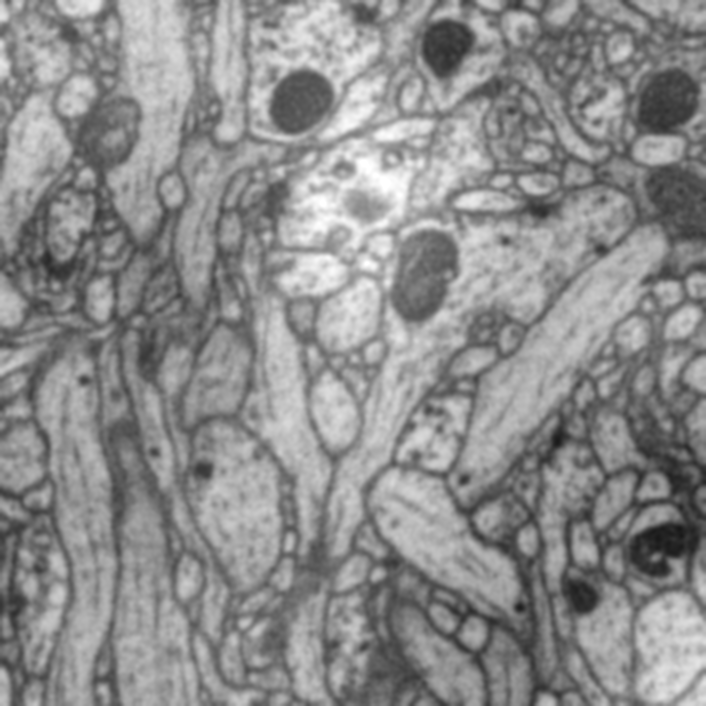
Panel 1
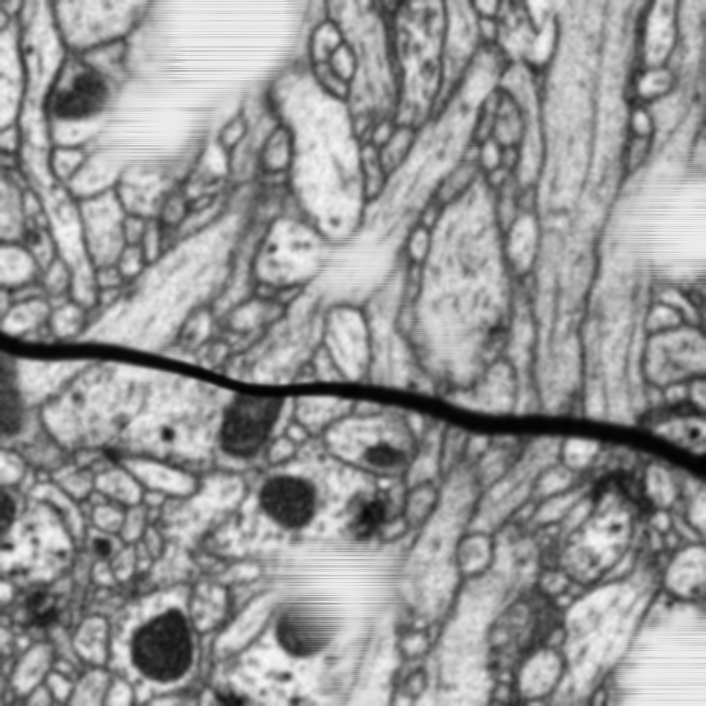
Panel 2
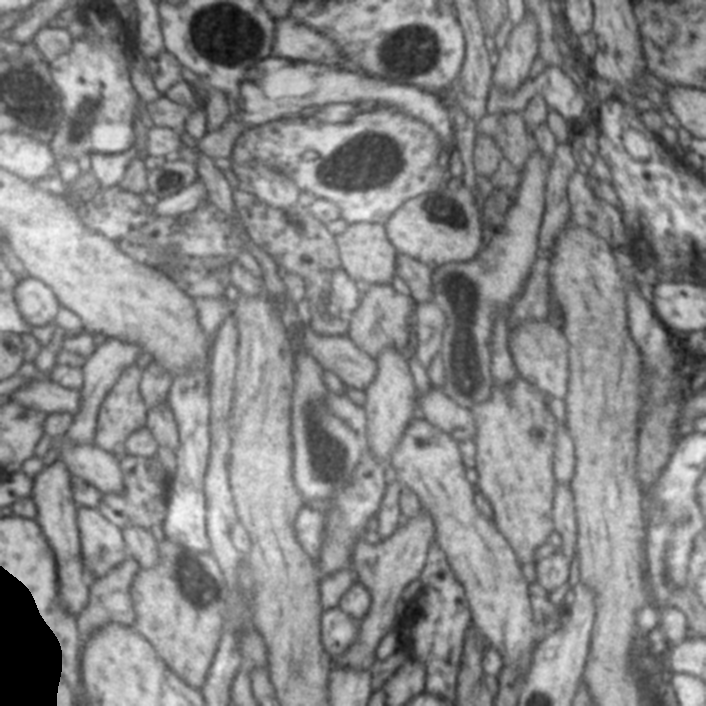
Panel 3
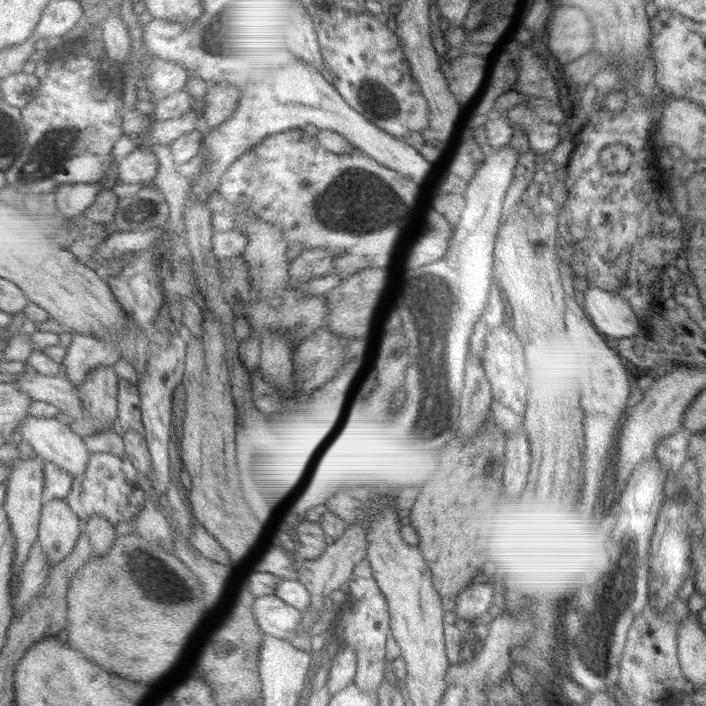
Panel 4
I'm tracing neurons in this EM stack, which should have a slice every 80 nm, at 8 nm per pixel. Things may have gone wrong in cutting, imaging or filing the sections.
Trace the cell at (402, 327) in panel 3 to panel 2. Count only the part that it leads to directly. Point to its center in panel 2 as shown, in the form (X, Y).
(328, 376)

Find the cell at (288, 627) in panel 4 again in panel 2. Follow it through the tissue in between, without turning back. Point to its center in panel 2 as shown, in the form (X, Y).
(326, 38)

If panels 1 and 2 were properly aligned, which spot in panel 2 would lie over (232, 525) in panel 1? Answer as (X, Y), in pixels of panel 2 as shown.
(471, 285)

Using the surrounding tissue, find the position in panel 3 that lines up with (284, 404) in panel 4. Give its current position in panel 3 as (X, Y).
(331, 327)

